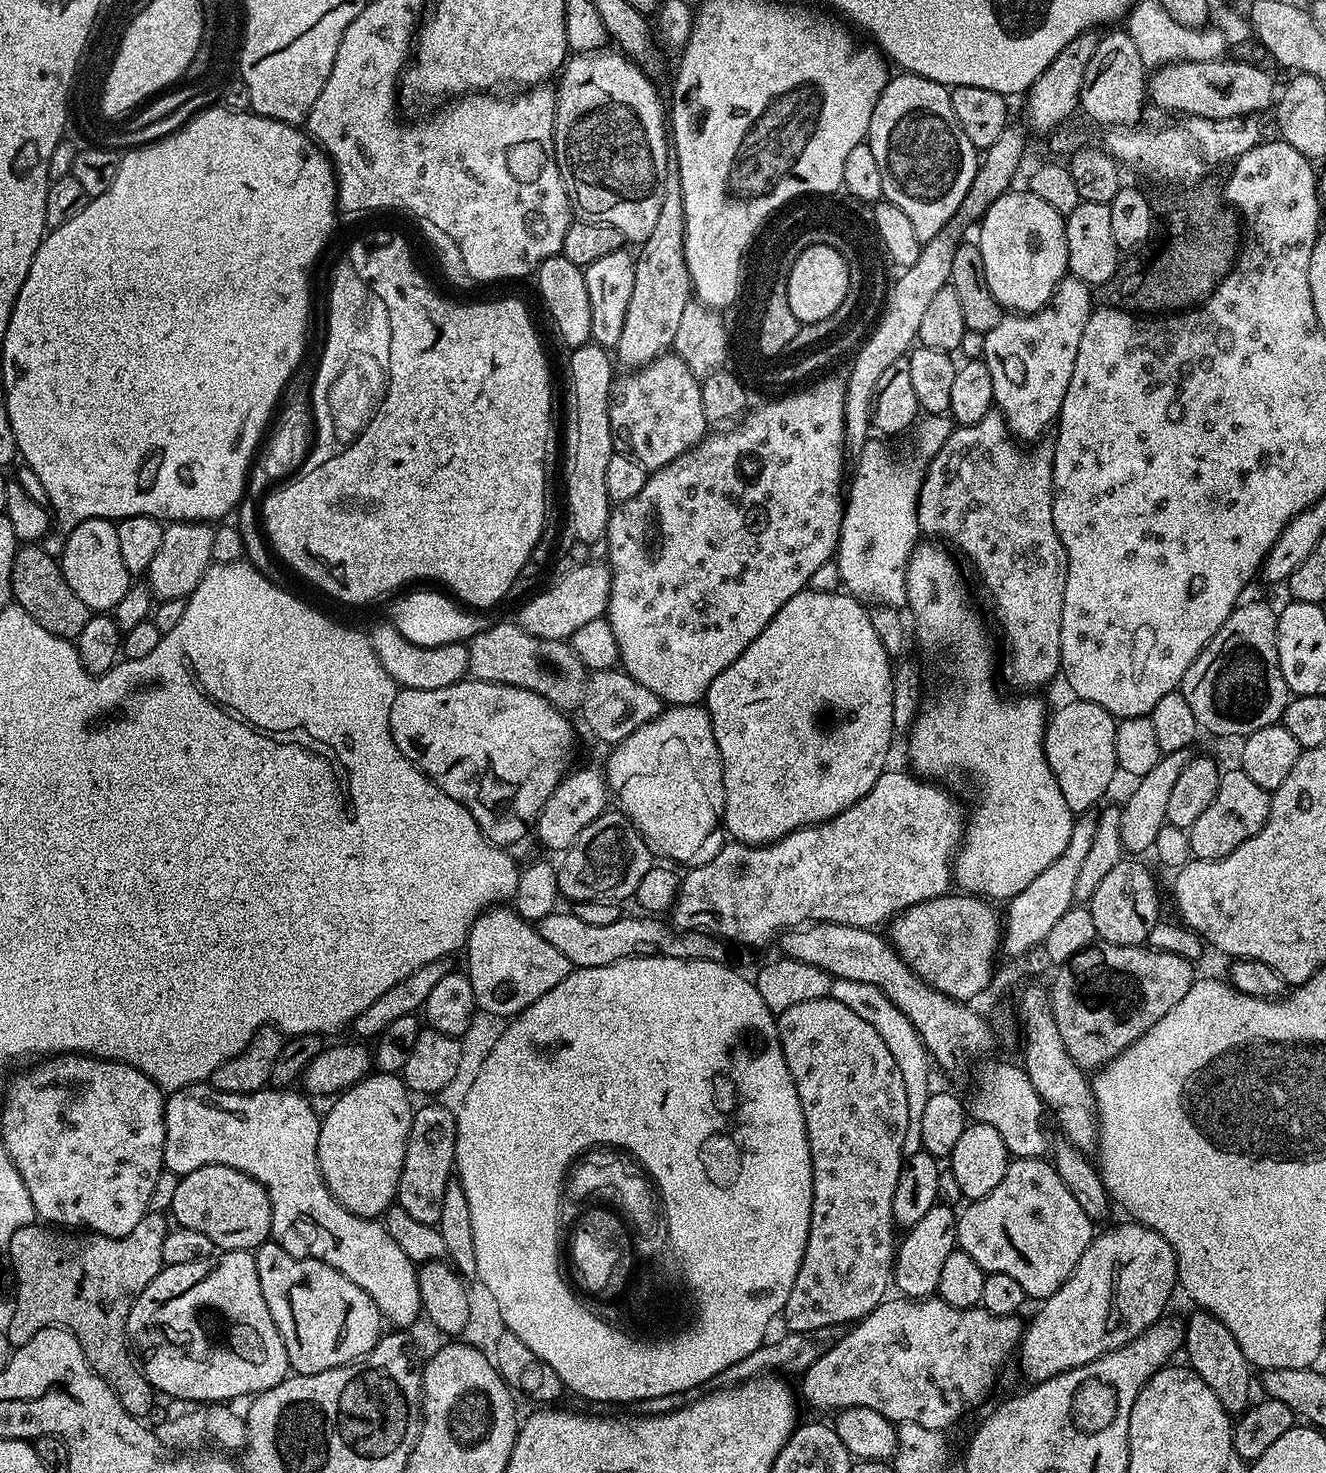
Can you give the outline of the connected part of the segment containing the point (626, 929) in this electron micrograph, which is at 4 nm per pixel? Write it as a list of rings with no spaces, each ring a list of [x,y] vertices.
[[[557,910],[539,920],[538,927],[542,938],[546,938],[546,942],[550,942],[554,950],[566,954],[573,968],[610,966],[610,962],[618,962],[631,956],[669,956],[683,960],[725,959],[725,945],[717,937],[707,936],[705,932],[673,930],[667,923],[664,925],[658,921],[661,919],[648,914],[639,915],[621,915],[620,919],[610,922],[610,926],[589,926],[587,922],[582,922],[582,918],[576,916],[575,911]]]

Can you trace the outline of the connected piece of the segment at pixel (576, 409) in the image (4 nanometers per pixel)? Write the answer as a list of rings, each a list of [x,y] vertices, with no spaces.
[[[591,342],[571,349],[568,356],[568,421],[564,424],[564,496],[568,499],[568,528],[575,539],[589,546],[605,539],[608,520],[612,517],[613,503],[606,494],[606,465],[613,454],[612,427],[608,413],[608,397],[612,395],[613,357],[609,349]]]

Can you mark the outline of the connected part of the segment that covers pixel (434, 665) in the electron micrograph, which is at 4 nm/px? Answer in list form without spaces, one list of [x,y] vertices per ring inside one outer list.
[[[384,622],[370,632],[374,654],[382,662],[386,674],[394,678],[400,688],[414,690],[438,690],[442,686],[454,686],[469,675],[470,654],[467,643],[437,644],[435,647],[415,644],[404,637],[391,622]]]

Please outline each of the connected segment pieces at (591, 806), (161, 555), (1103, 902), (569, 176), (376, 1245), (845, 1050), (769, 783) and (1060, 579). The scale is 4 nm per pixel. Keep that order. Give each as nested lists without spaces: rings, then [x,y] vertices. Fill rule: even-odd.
[[[598,767],[580,768],[569,771],[568,775],[560,781],[560,785],[546,798],[546,806],[542,806],[540,817],[534,825],[534,836],[541,840],[546,847],[557,854],[563,853],[598,818],[605,812],[610,804],[608,781],[604,779],[604,773]]]
[[[169,523],[162,534],[162,546],[158,546],[158,554],[154,554],[154,562],[150,562],[146,573],[146,583],[153,597],[161,601],[191,596],[214,563],[210,554],[213,543],[214,527],[211,523]]]
[[[1124,858],[1102,882],[1098,882],[1098,890],[1094,890],[1090,907],[1096,935],[1105,944],[1118,946],[1140,946],[1147,941],[1148,935],[1157,921],[1161,919],[1160,896],[1156,893],[1156,880],[1139,864],[1139,859]]]
[[[597,50],[594,52],[577,52],[569,55],[562,71],[559,73],[560,85],[555,85],[556,93],[556,117],[554,118],[554,130],[550,145],[551,155],[556,161],[560,171],[560,181],[564,189],[568,191],[570,203],[583,219],[599,224],[614,226],[614,230],[621,232],[625,241],[634,242],[633,245],[643,244],[646,238],[650,238],[654,226],[658,222],[658,214],[662,210],[662,194],[664,193],[664,179],[666,178],[666,162],[670,155],[670,132],[666,127],[666,104],[660,101],[660,92],[652,85],[653,77],[645,72],[640,65],[629,60],[619,50]]]
[[[201,1082],[179,1088],[164,1101],[164,1166],[179,1178],[207,1164],[230,1166],[254,1178],[268,1191],[272,1211],[271,1239],[296,1260],[317,1260],[338,1270],[354,1286],[366,1290],[378,1306],[381,1317],[396,1330],[408,1327],[422,1316],[418,1294],[418,1265],[406,1258],[398,1242],[390,1238],[379,1219],[359,1216],[336,1201],[324,1184],[316,1161],[321,1117],[312,1109],[313,1101],[296,1090],[261,1090],[250,1094],[218,1092],[211,1083]]]
[[[823,996],[823,997],[822,997],[822,998],[818,998],[818,999],[817,999],[817,1000],[815,1000],[815,1001],[814,1001],[814,1002],[798,1002],[798,1006],[790,1006],[790,1010],[786,1010],[786,1011],[785,1011],[785,1012],[782,1012],[782,1013],[779,1013],[779,1015],[777,1015],[777,1016],[776,1016],[776,1029],[777,1029],[777,1030],[778,1030],[778,1038],[779,1038],[779,1039],[780,1039],[780,1045],[781,1045],[781,1046],[782,1046],[782,1054],[783,1054],[783,1055],[784,1055],[784,1057],[785,1057],[785,1058],[786,1058],[786,1066],[787,1066],[787,1067],[788,1067],[788,1069],[789,1069],[789,1070],[790,1070],[790,1078],[794,1078],[794,1086],[795,1086],[795,1087],[796,1087],[796,1089],[797,1089],[797,1090],[798,1090],[798,1102],[802,1102],[802,1118],[804,1118],[804,1119],[805,1119],[805,1120],[806,1120],[806,1134],[807,1134],[807,1135],[808,1135],[808,1141],[809,1141],[809,1142],[810,1142],[810,1158],[811,1158],[811,1159],[812,1159],[812,1209],[811,1209],[811,1210],[810,1210],[810,1234],[809,1234],[809,1235],[808,1235],[808,1237],[807,1237],[807,1238],[806,1238],[806,1250],[805,1250],[805,1251],[804,1251],[804,1253],[803,1253],[803,1254],[802,1254],[802,1266],[798,1266],[798,1278],[794,1278],[794,1290],[790,1290],[790,1298],[789,1298],[789,1299],[788,1299],[788,1301],[787,1301],[787,1302],[786,1302],[786,1306],[785,1306],[785,1307],[784,1307],[784,1310],[783,1310],[783,1313],[782,1313],[782,1320],[785,1320],[785,1322],[786,1322],[786,1323],[788,1323],[788,1325],[786,1325],[786,1328],[787,1328],[787,1331],[790,1331],[790,1332],[809,1332],[809,1331],[810,1331],[810,1330],[822,1330],[822,1329],[823,1329],[823,1328],[836,1328],[836,1327],[837,1327],[837,1326],[841,1326],[841,1325],[840,1325],[840,1324],[844,1324],[844,1325],[843,1325],[843,1326],[848,1326],[848,1325],[851,1325],[851,1324],[852,1324],[852,1323],[853,1323],[853,1322],[855,1322],[855,1321],[857,1321],[857,1320],[863,1320],[863,1319],[864,1319],[864,1317],[865,1317],[865,1316],[869,1316],[869,1314],[871,1314],[871,1313],[872,1313],[872,1311],[873,1311],[873,1310],[874,1310],[874,1309],[875,1309],[875,1308],[877,1308],[877,1307],[878,1307],[878,1306],[879,1306],[879,1305],[880,1305],[880,1303],[881,1303],[881,1302],[883,1302],[883,1301],[884,1301],[884,1300],[885,1300],[885,1298],[886,1298],[886,1297],[887,1297],[887,1296],[888,1296],[888,1295],[889,1295],[889,1292],[888,1292],[888,1284],[889,1284],[889,1288],[890,1288],[890,1281],[891,1281],[891,1280],[892,1280],[892,1279],[893,1279],[893,1276],[894,1276],[894,1240],[893,1240],[893,1244],[892,1244],[892,1228],[893,1228],[893,1229],[894,1229],[894,1221],[893,1221],[893,1218],[892,1218],[892,1211],[893,1211],[893,1210],[894,1210],[894,1194],[895,1194],[895,1193],[896,1193],[896,1191],[897,1191],[897,1190],[898,1190],[898,1178],[899,1178],[899,1177],[900,1177],[900,1170],[901,1170],[901,1168],[903,1168],[903,1166],[904,1166],[904,1162],[905,1162],[905,1157],[904,1157],[904,1151],[903,1151],[903,1150],[902,1150],[902,1142],[903,1142],[903,1141],[904,1141],[904,1139],[905,1139],[905,1138],[906,1138],[906,1130],[907,1130],[907,1129],[908,1129],[908,1107],[907,1107],[907,1106],[906,1106],[906,1082],[902,1082],[902,1074],[901,1074],[901,1073],[900,1073],[900,1071],[899,1071],[899,1070],[898,1070],[898,1062],[894,1062],[894,1054],[890,1054],[890,1050],[889,1050],[889,1049],[888,1049],[888,1048],[887,1048],[887,1047],[886,1047],[886,1042],[882,1042],[882,1037],[880,1037],[880,1036],[879,1036],[879,1034],[878,1034],[878,1030],[874,1030],[874,1026],[870,1026],[870,1025],[869,1025],[869,1023],[867,1023],[867,1022],[865,1022],[865,1021],[863,1021],[863,1019],[862,1019],[862,1018],[858,1018],[858,1014],[854,1014],[854,1010],[849,1010],[849,1009],[848,1009],[848,1008],[847,1008],[847,1006],[842,1006],[842,1002],[838,1002],[838,1001],[837,1001],[837,1000],[834,1000],[834,999],[831,999],[831,998],[829,998],[829,997],[828,997],[828,996]]]
[[[805,590],[794,594],[794,598],[790,598],[790,602],[786,602],[786,606],[778,610],[778,614],[774,614],[766,630],[762,630],[762,634],[758,634],[758,638],[754,638],[754,642],[750,642],[750,646],[746,646],[742,654],[738,654],[734,663],[726,666],[726,670],[722,670],[722,674],[718,674],[714,682],[710,682],[706,707],[724,767],[724,815],[722,817],[724,832],[733,841],[742,844],[772,844],[794,830],[807,828],[809,824],[821,824],[823,820],[834,819],[850,806],[854,806],[854,802],[870,794],[874,782],[878,782],[878,778],[889,767],[888,751],[892,748],[892,732],[894,733],[893,675],[893,661],[886,654],[874,630],[869,609],[855,596],[844,590],[830,594]]]
[[[993,410],[982,418],[982,422],[962,424],[953,427],[950,438],[934,454],[932,460],[927,461],[924,468],[924,481],[920,487],[918,498],[918,526],[925,537],[945,545],[957,544],[968,555],[968,560],[976,564],[976,572],[984,583],[986,591],[992,595],[992,608],[996,611],[996,620],[1001,624],[1000,632],[1004,635],[1004,644],[1008,647],[1009,656],[1004,660],[1004,680],[1016,690],[1040,690],[1043,684],[1051,682],[1061,671],[1060,651],[1062,650],[1062,602],[1066,594],[1066,574],[1068,573],[1068,555],[1058,538],[1058,530],[1054,526],[1054,514],[1052,513],[1052,463],[1054,462],[1054,444],[1051,439],[1044,438],[1027,452],[1027,447],[1021,446],[1016,437],[1008,428],[1008,424],[999,411]]]

